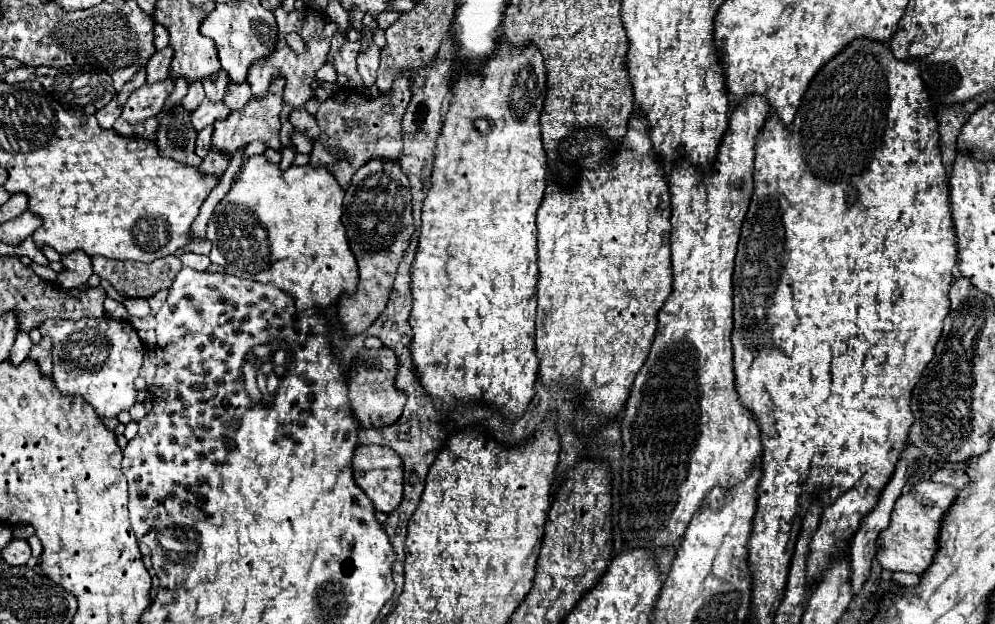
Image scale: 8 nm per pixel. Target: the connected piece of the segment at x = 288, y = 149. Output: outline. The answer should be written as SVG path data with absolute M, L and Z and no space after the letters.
M283 146L281 148L281 162L279 162L279 168L281 170L287 170L291 164L293 164L293 158L295 158L295 152L297 148L295 146Z

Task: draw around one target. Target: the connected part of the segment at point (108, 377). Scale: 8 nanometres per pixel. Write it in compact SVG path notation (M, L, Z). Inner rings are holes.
M53 318L39 326L41 336L49 336L53 340L53 382L63 396L83 398L91 404L99 418L115 418L119 412L129 410L135 404L137 388L135 378L143 366L145 346L137 336L137 330L125 322L115 318L81 318L81 320L61 320Z

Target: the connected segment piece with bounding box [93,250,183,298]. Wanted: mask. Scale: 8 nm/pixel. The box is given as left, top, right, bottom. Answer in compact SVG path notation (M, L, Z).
M181 250L151 264L131 262L131 260L123 262L123 260L95 256L93 272L109 280L123 298L149 298L157 290L171 286L175 274L179 274L179 270L183 268L179 258L181 258Z

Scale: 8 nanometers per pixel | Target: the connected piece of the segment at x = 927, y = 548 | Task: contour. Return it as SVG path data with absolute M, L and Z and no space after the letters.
M917 480L913 486L905 488L903 496L895 502L889 526L877 538L877 562L891 572L913 572L921 576L939 552L941 524L957 494L957 488L935 484L931 480Z

